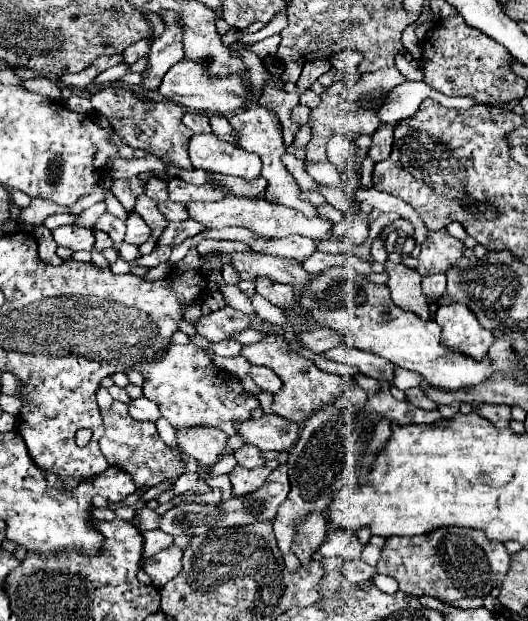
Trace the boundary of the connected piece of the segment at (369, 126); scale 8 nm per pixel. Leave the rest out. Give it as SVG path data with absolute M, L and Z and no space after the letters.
M396 67L380 69L380 71L372 71L372 73L362 73L360 79L352 87L346 87L346 83L342 83L342 81L334 81L332 87L328 87L320 95L322 105L312 109L312 115L310 115L308 123L312 125L314 137L312 137L312 141L308 143L308 149L306 149L306 165L304 165L304 169L308 171L312 163L328 161L326 141L332 135L342 133L350 141L356 141L360 135L372 135L378 129L378 125L380 125L380 119L376 115L374 103L380 101L388 91L392 91L396 85L400 85L404 81L406 81L406 77Z

